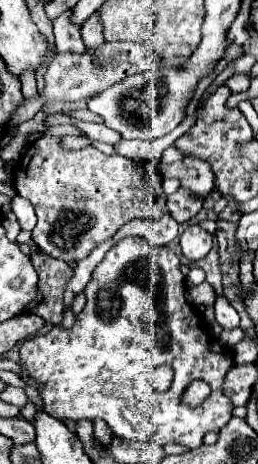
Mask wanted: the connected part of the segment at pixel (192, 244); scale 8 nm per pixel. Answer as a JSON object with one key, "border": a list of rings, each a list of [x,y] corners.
{"border":[[[191,224],[181,234],[183,256],[189,260],[201,260],[211,250],[211,242],[213,242],[213,236],[207,230],[203,230],[199,224]]]}

